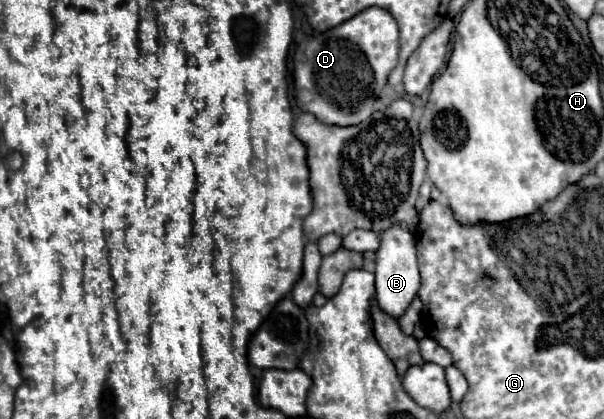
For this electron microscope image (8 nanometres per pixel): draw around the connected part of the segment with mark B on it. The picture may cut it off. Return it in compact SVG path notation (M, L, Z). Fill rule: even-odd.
M392 225L390 229L380 233L382 245L376 251L376 263L374 263L374 275L376 275L376 303L384 313L398 319L406 313L412 299L418 295L420 289L420 273L418 273L418 261L416 261L416 237L402 229L400 225Z

